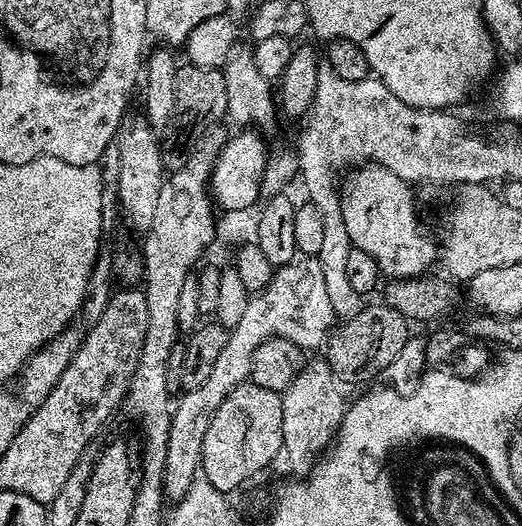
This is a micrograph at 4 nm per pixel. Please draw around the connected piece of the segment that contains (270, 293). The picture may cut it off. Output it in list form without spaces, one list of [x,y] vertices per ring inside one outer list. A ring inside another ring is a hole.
[[[299,257],[294,263],[278,268],[266,289],[248,298],[245,313],[241,313],[237,325],[230,328],[225,349],[221,349],[205,385],[187,391],[171,412],[169,445],[163,470],[163,493],[168,500],[185,498],[192,483],[196,482],[209,421],[217,413],[221,401],[227,399],[228,393],[250,380],[251,355],[257,347],[267,339],[284,339],[300,349],[322,348],[336,323],[337,316],[325,289],[325,273],[321,273],[321,265],[315,257]]]

